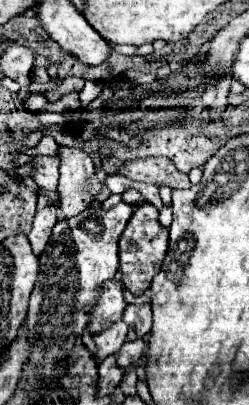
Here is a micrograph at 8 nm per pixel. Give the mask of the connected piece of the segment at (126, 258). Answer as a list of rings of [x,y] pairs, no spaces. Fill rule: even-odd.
[[[144,202],[136,206],[132,218],[128,220],[122,236],[120,236],[120,272],[124,286],[134,294],[140,296],[150,288],[152,278],[160,272],[164,256],[168,252],[168,228],[158,222],[158,210],[154,204]]]

